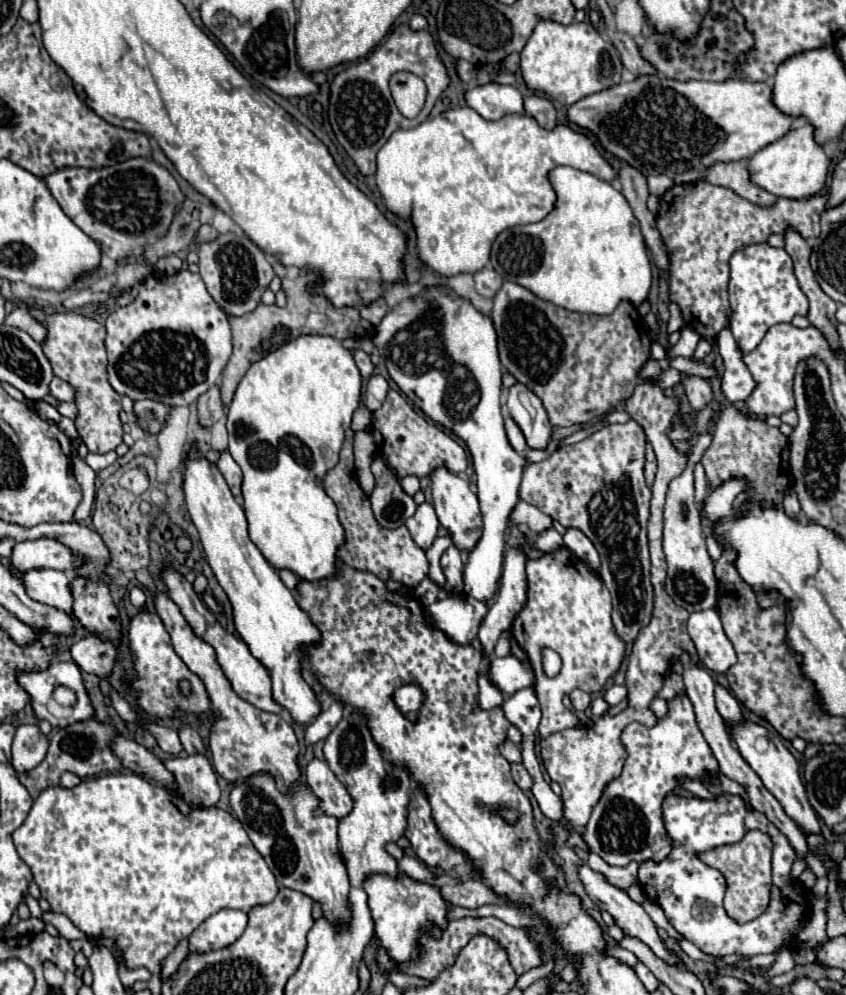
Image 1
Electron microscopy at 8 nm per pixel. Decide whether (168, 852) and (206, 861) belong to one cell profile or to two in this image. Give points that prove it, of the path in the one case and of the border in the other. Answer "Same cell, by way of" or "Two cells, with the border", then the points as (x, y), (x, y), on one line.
Same cell, by way of (175, 867), (200, 859)

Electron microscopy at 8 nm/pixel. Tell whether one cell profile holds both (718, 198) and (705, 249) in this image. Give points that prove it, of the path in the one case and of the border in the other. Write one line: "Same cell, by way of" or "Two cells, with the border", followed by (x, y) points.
Same cell, by way of (702, 241)

